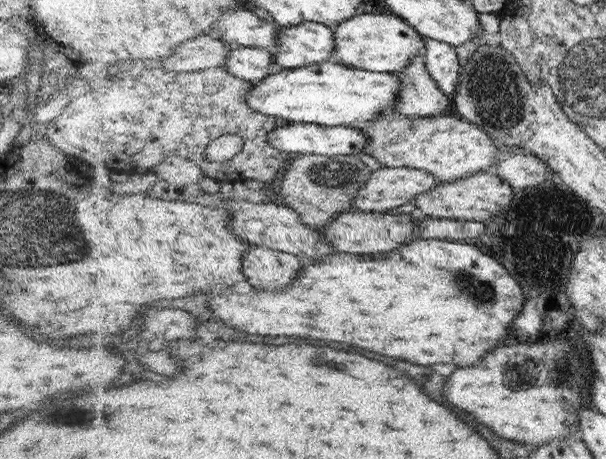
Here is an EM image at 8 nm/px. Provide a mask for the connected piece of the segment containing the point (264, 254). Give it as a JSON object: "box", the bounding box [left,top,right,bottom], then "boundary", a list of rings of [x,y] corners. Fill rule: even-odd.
{"box":[242,245,305,289],"boundary":[[[252,245],[244,252],[242,262],[248,282],[264,289],[280,289],[294,282],[298,275],[303,274],[305,258],[276,251],[268,247]]]}

